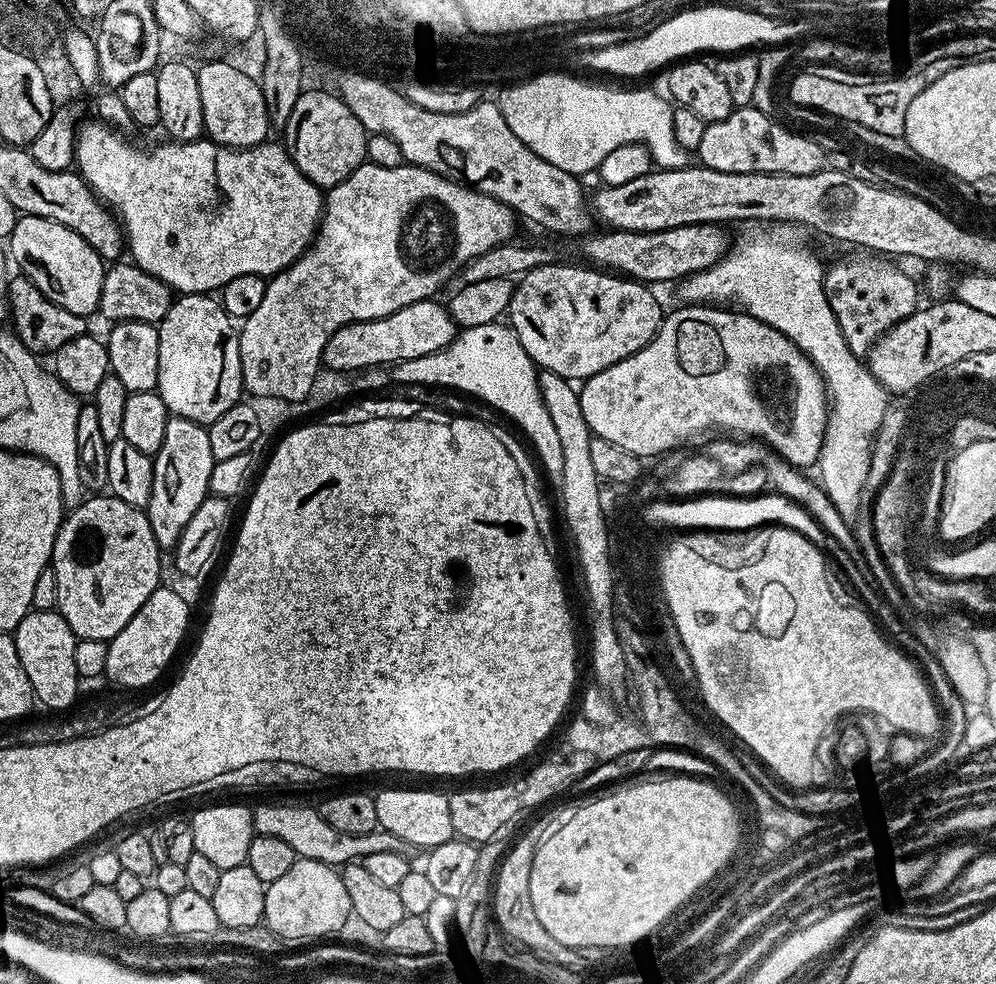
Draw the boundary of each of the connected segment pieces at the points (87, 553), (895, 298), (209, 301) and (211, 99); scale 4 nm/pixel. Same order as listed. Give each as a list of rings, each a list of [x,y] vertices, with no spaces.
[[[111,494],[89,495],[80,501],[79,506],[71,509],[71,511],[65,515],[64,523],[61,524],[58,534],[56,535],[54,550],[52,551],[50,561],[50,566],[54,570],[54,578],[58,578],[58,598],[56,599],[55,611],[59,612],[62,618],[66,618],[70,630],[79,639],[94,638],[95,640],[111,641],[119,631],[134,618],[134,614],[136,614],[143,603],[150,598],[150,594],[155,592],[156,588],[161,587],[160,555],[162,555],[162,549],[159,542],[154,538],[154,530],[150,530],[150,522],[148,521],[148,514],[145,509],[130,506]]]
[[[856,254],[853,260],[840,260],[837,264],[828,264],[824,274],[824,292],[830,302],[830,310],[834,310],[834,318],[846,338],[846,346],[855,356],[864,358],[872,351],[873,346],[898,322],[902,322],[911,312],[916,311],[916,284],[900,268],[895,268],[895,263],[884,258],[877,258],[872,254]]]
[[[180,294],[170,310],[160,319],[158,334],[158,382],[156,391],[166,402],[172,416],[181,416],[205,426],[213,424],[230,406],[241,403],[244,392],[242,362],[240,361],[240,333],[224,305],[212,294]]]
[[[212,60],[209,64],[199,65],[198,94],[202,94],[202,118],[204,130],[209,140],[225,144],[228,148],[253,148],[269,139],[270,125],[266,102],[259,83],[235,63]]]

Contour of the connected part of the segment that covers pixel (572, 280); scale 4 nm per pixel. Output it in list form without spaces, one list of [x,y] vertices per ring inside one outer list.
[[[557,262],[525,272],[515,281],[506,313],[507,323],[532,363],[571,382],[582,382],[637,353],[656,336],[662,319],[660,304],[651,287],[620,274],[609,274],[592,266],[584,267],[588,268]]]

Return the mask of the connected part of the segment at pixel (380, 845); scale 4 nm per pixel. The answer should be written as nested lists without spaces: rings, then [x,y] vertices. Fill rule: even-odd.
[[[264,804],[253,811],[252,826],[257,836],[279,838],[288,843],[299,859],[333,866],[363,861],[366,854],[389,853],[407,857],[410,852],[410,845],[406,841],[379,826],[370,834],[342,834],[342,830],[334,830],[334,826],[322,818],[319,807],[307,808],[304,804]]]

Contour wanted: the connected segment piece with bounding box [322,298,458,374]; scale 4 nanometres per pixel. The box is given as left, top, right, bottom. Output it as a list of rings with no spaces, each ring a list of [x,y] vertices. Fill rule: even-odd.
[[[436,298],[419,300],[389,316],[342,326],[330,338],[330,342],[326,342],[323,367],[356,374],[369,368],[395,366],[401,360],[422,358],[442,350],[456,337],[458,325],[452,321],[447,307],[438,301]]]

